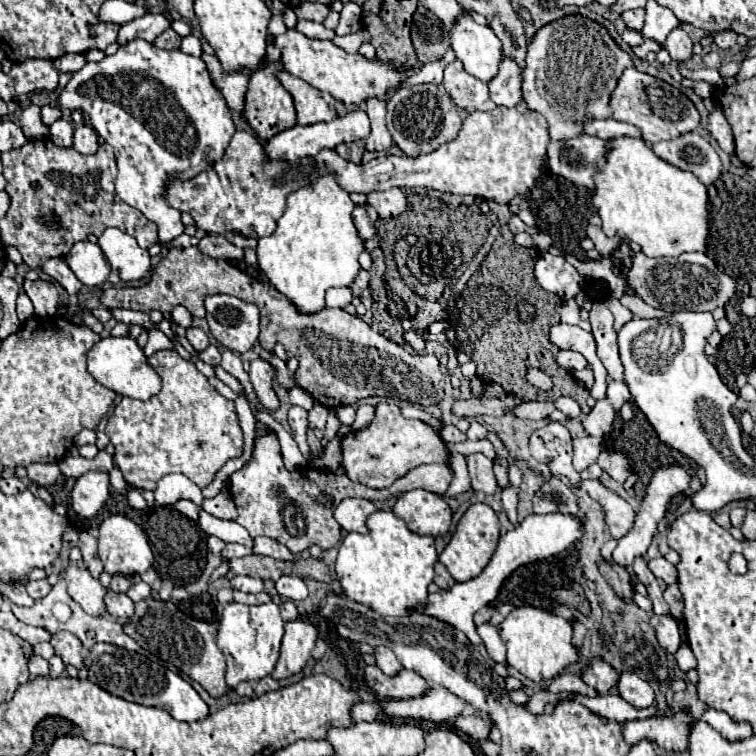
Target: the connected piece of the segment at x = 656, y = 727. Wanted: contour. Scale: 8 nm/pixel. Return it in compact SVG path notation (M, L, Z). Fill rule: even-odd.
M681 709L675 715L653 715L647 719L635 719L621 723L623 739L629 745L639 743L641 739L657 743L665 751L681 753L687 747L687 739L691 733L691 715L689 711Z

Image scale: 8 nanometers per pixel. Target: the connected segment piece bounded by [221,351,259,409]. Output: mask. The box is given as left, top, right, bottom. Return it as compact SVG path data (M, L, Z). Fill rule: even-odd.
M223 351L221 367L223 367L225 371L229 371L235 379L239 379L239 383L241 383L241 385L243 385L243 389L247 391L247 397L251 399L251 405L259 409L259 405L257 405L257 397L255 397L255 393L253 393L253 389L251 389L251 383L249 383L249 375L245 373L243 363L241 363L241 359L239 359L239 355L237 355L237 353L233 353L233 351Z

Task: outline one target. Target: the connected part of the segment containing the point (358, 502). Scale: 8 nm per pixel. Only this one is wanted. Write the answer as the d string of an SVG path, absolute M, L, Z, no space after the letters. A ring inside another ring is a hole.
M345 499L345 501L339 503L339 507L335 507L333 515L335 515L337 523L345 531L367 533L365 521L375 511L377 511L377 507L375 507L373 501L367 501L367 499Z

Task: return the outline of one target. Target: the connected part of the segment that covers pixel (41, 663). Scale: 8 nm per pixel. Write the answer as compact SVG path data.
M33 655L33 657L31 657L31 661L29 661L29 673L31 673L31 675L49 675L47 661L45 661L43 657Z

